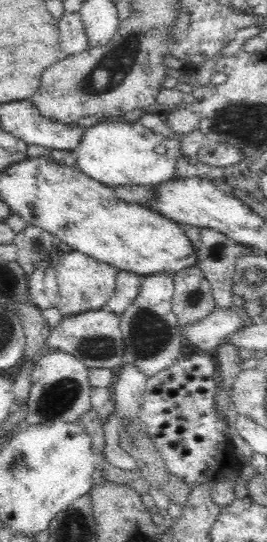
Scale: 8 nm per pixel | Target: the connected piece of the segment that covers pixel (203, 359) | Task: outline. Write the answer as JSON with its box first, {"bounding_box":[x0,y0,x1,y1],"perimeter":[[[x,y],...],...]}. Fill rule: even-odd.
{"bounding_box":[139,350,242,487],"perimeter":[[[189,350],[177,362],[148,378],[146,390],[140,399],[139,416],[145,426],[143,431],[151,437],[155,448],[164,458],[167,470],[190,487],[203,482],[214,484],[217,480],[223,480],[231,471],[240,472],[242,469],[240,462],[233,455],[229,424],[215,411],[215,394],[217,394],[217,364],[213,354]]]}

